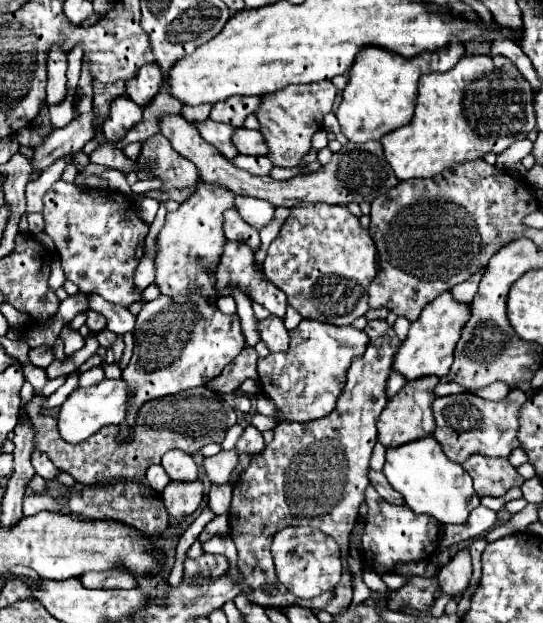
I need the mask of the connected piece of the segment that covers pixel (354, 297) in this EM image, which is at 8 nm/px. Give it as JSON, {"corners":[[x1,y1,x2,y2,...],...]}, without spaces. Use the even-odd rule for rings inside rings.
{"corners":[[300,203,300,207,292,207,290,209,290,215,288,219,284,221,278,237,272,241,270,249,268,249,268,255,264,259,264,273,266,277,276,285,280,287,286,297,288,297,288,303,292,307,296,307,296,311,302,313,304,319,316,319,316,321,322,321,322,323,332,323,332,325,350,325,356,317,364,315,368,311,368,287,372,283,372,279,376,277,376,247,374,247,374,241,372,237,368,235,368,231,360,225,358,217,352,215,348,211,346,205,336,205,336,207,328,207,328,203]]}

